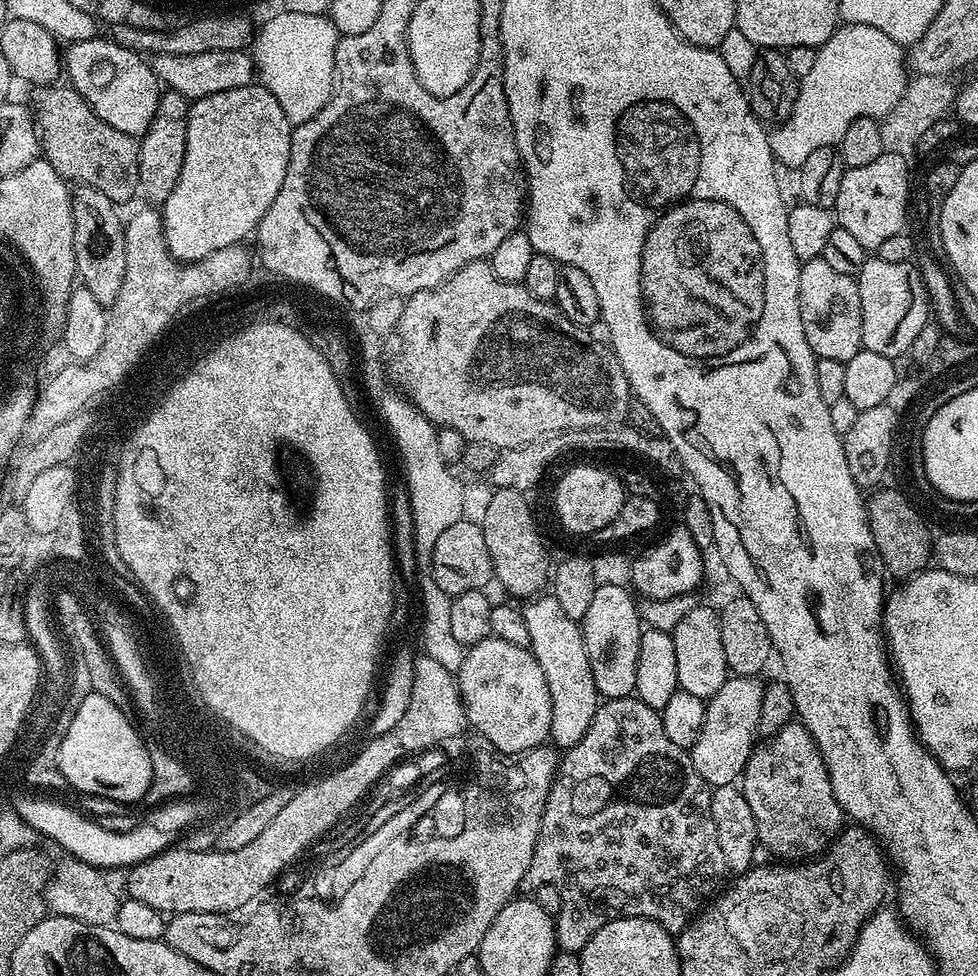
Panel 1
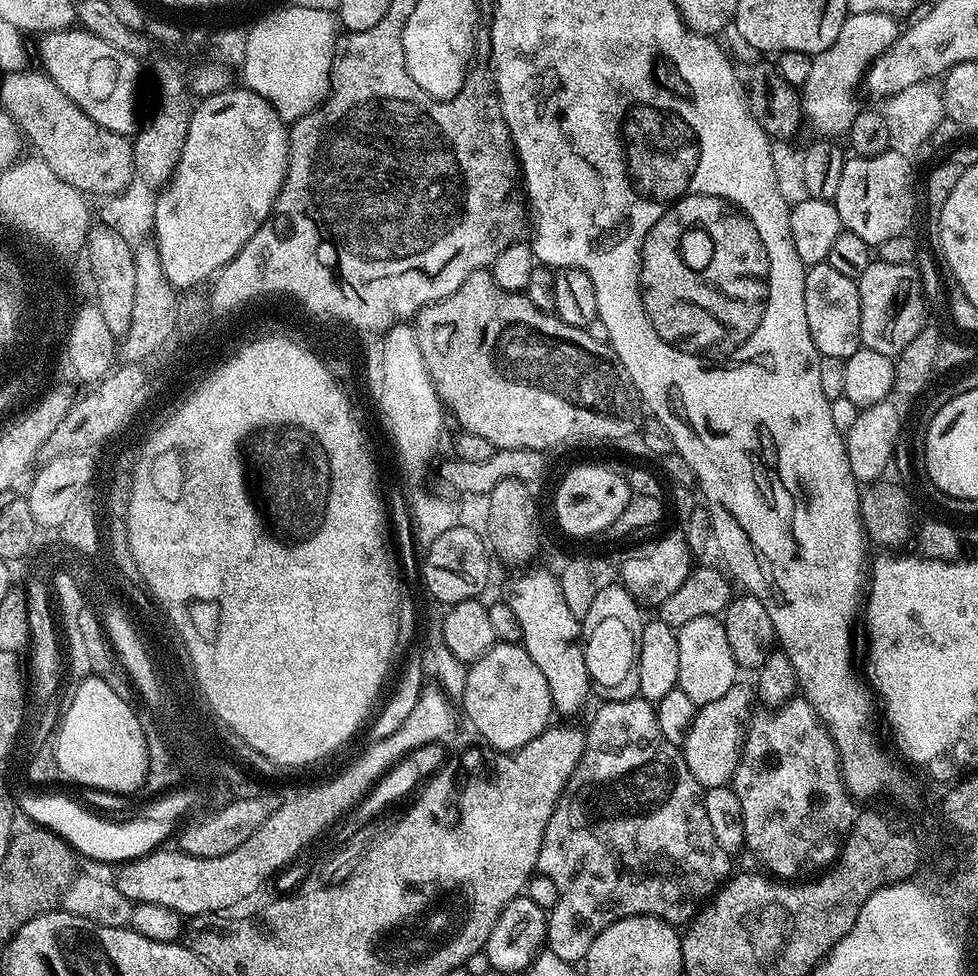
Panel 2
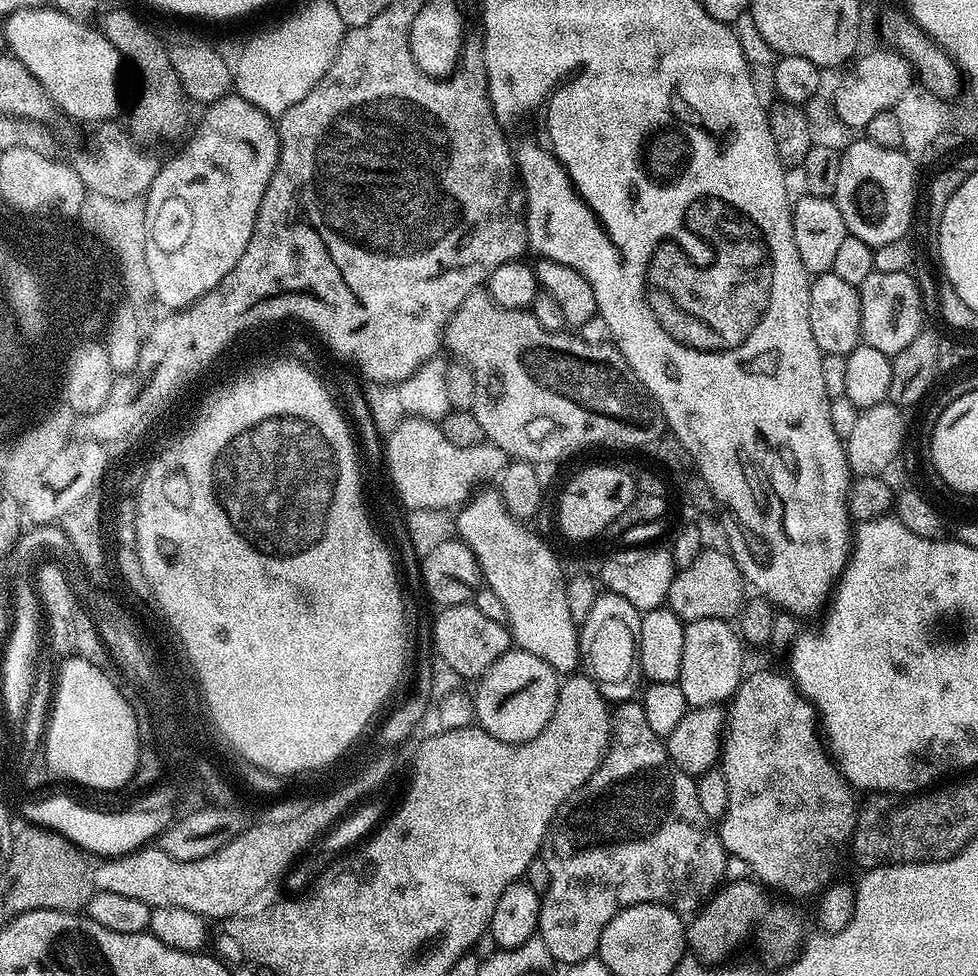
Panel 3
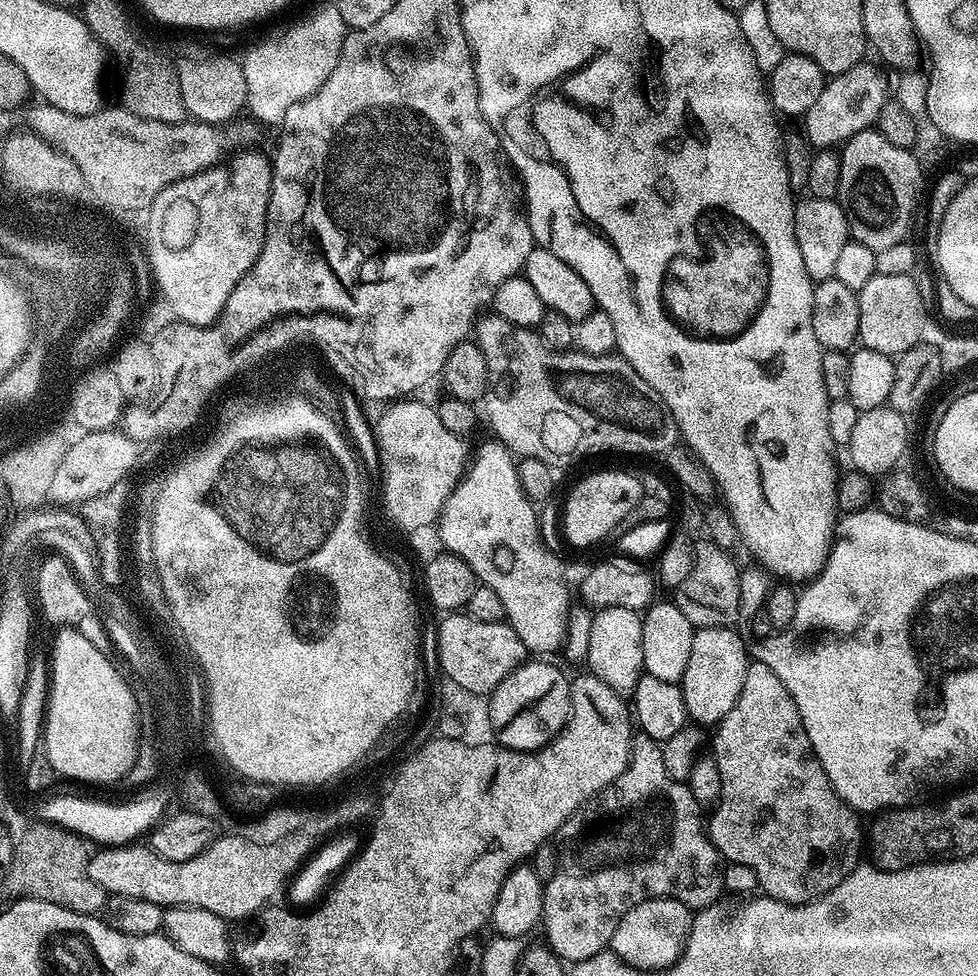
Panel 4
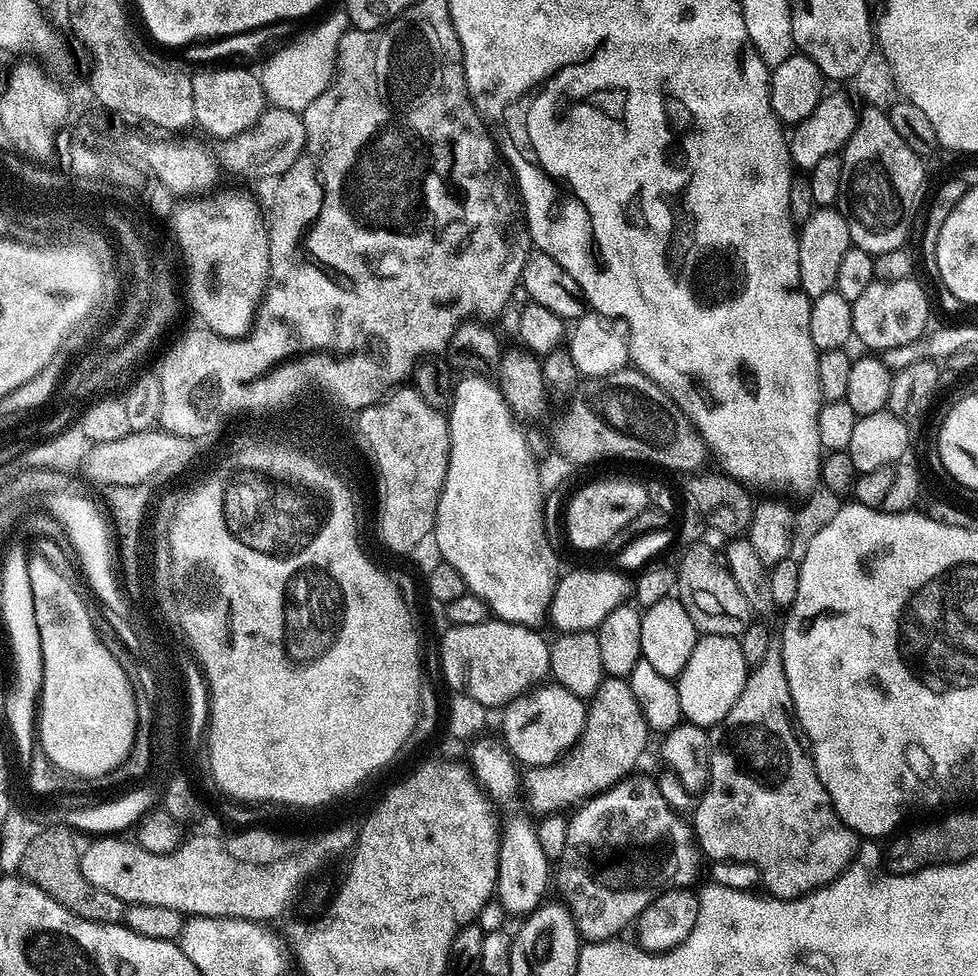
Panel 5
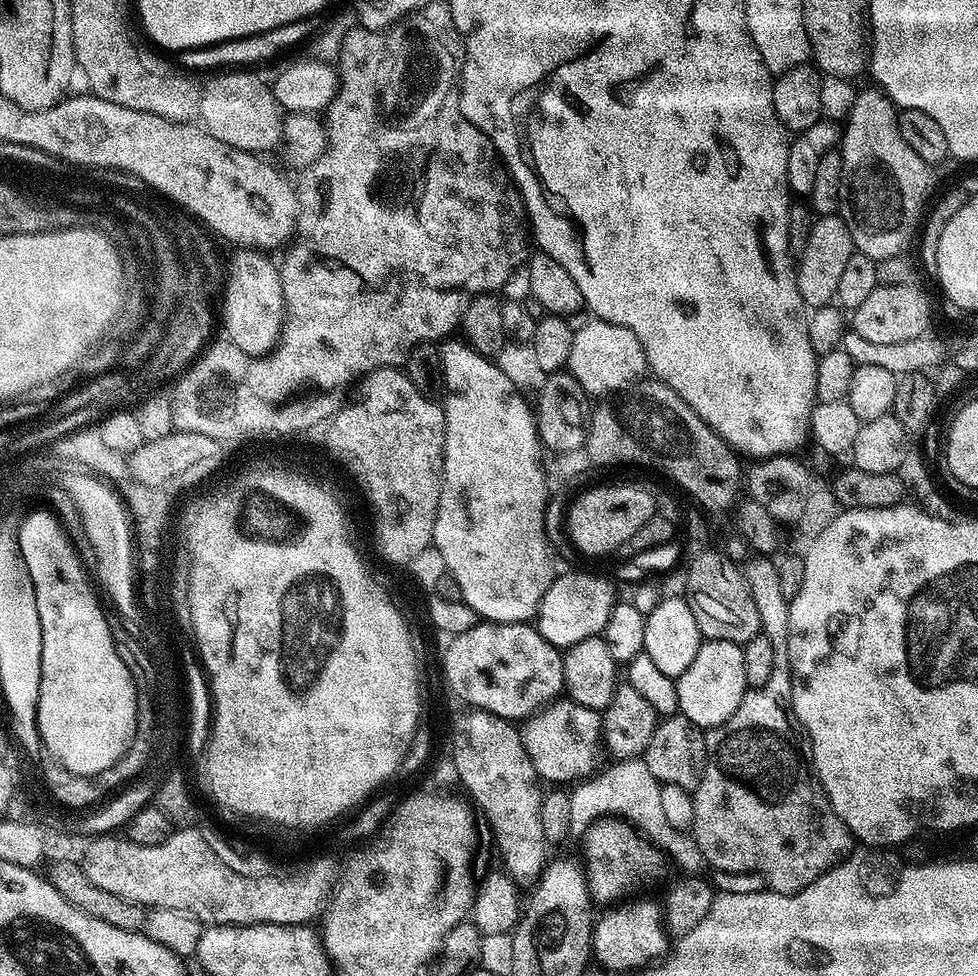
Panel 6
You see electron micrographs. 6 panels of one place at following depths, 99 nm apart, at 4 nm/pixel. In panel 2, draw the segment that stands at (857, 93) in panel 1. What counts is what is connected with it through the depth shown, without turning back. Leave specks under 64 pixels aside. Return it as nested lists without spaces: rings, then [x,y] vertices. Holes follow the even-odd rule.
[[[887,11],[854,12],[848,16],[834,46],[812,57],[812,73],[802,89],[807,100],[807,111],[809,108],[814,115],[824,116],[828,124],[847,126],[852,123],[858,111],[852,95],[859,82],[861,85],[865,79],[868,66],[900,36],[902,28],[901,25],[896,25],[896,20],[897,17]]]

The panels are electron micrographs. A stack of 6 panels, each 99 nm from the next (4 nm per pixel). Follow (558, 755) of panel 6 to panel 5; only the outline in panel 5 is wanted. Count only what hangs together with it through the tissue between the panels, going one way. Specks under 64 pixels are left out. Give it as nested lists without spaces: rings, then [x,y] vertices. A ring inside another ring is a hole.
[[[555,682],[541,683],[510,701],[503,709],[503,747],[511,752],[513,760],[524,766],[537,768],[543,764],[555,764],[582,734],[585,711],[585,701],[570,694],[570,690]]]

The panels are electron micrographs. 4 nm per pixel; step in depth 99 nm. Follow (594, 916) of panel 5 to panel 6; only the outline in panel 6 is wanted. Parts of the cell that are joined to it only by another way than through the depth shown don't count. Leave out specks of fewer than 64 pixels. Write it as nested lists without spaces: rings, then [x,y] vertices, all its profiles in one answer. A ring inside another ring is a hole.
[[[603,818],[593,820],[592,824],[584,832],[582,843],[584,843],[584,860],[582,859],[584,883],[588,886],[588,895],[597,905],[608,904],[606,906],[612,906],[617,902],[627,901],[629,898],[640,894],[635,894],[635,892],[642,891],[648,883],[658,883],[660,875],[664,872],[665,854],[650,839],[641,835],[626,819]]]

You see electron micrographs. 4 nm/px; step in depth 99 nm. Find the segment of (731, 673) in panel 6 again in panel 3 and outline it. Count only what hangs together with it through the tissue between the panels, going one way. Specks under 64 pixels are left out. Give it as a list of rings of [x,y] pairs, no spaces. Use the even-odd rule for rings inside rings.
[[[698,618],[685,623],[682,670],[678,683],[682,694],[686,694],[689,708],[701,708],[711,704],[723,705],[731,701],[740,681],[746,675],[744,651],[746,651],[746,645],[739,631],[727,620]]]

